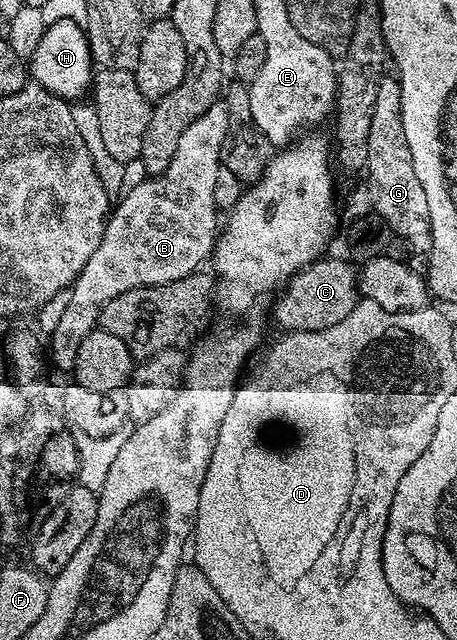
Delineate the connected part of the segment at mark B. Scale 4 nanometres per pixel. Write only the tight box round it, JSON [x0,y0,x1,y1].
[50,102,229,373]

